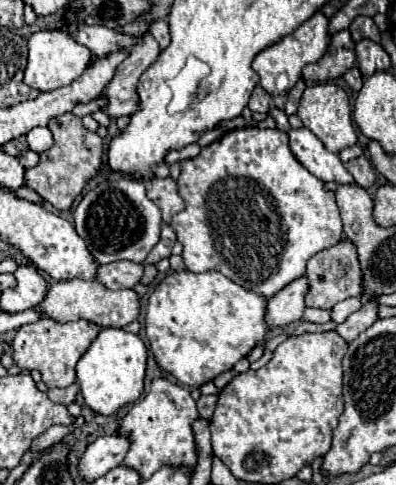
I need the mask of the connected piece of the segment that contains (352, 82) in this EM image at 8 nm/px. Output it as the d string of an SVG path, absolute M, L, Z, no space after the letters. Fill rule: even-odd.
M357 66L349 68L349 70L343 74L343 80L349 84L351 90L361 90L361 86L363 86L363 76L361 76L361 72L359 72Z

